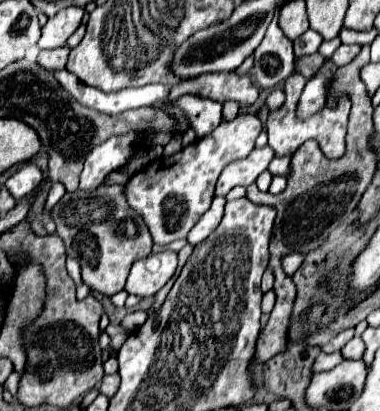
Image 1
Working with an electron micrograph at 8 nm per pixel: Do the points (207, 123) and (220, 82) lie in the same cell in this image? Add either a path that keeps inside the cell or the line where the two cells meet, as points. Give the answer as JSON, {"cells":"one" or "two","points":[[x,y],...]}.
{"cells":"two","points":[[171,101],[174,98],[180,97],[181,95],[195,94],[210,97],[212,100],[220,101],[223,104]]}

